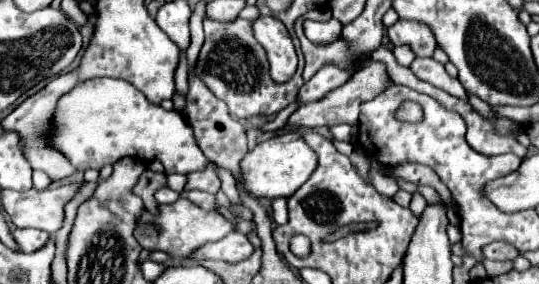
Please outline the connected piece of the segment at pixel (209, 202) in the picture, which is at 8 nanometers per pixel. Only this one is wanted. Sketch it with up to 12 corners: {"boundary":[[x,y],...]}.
{"boundary":[[189,190],[181,192],[183,198],[191,200],[203,210],[219,208],[215,196],[207,192]]}

